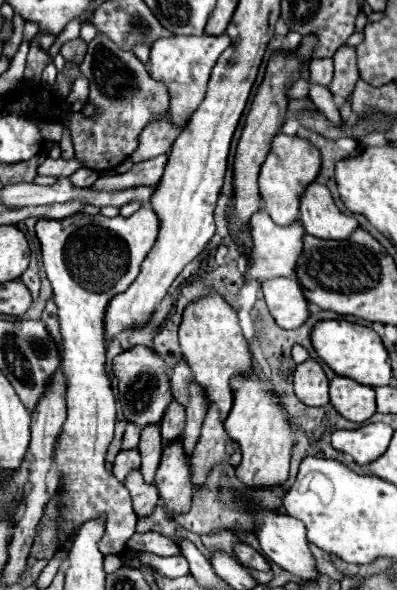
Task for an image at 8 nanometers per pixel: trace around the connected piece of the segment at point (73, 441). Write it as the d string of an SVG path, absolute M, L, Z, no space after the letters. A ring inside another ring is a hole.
M150 205L138 209L132 217L102 217L102 215L84 215L76 213L66 219L40 219L36 223L36 235L42 249L42 265L46 271L46 277L54 289L54 303L58 307L58 321L60 321L60 337L62 337L62 373L66 377L66 409L68 417L64 421L54 459L58 465L58 485L60 485L60 525L62 531L60 545L70 547L74 541L80 525L84 525L90 519L96 519L100 515L106 515L106 529L100 539L100 551L102 555L122 555L126 551L126 541L132 537L136 527L136 513L132 511L130 493L128 489L112 477L110 471L104 467L106 449L114 435L114 419L116 419L116 401L112 391L112 381L106 369L106 335L104 335L104 313L112 297L118 293L124 293L132 281L140 273L140 265L152 245L156 243L160 229L160 219L156 217L154 209Z

